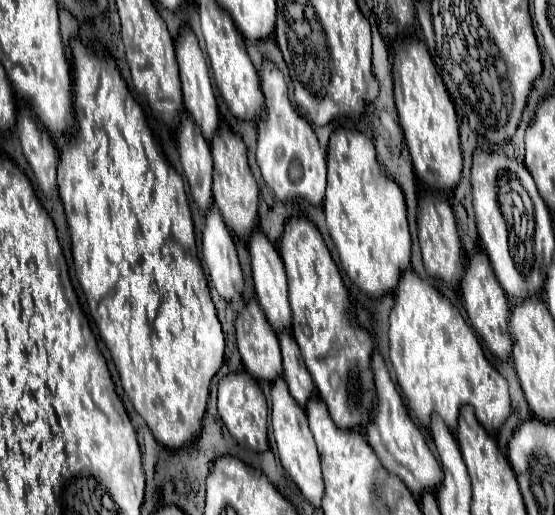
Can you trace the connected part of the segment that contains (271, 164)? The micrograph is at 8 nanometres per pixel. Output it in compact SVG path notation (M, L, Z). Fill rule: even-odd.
M272 60L262 62L260 70L260 88L264 94L266 104L266 116L258 122L258 150L256 150L256 162L262 172L264 182L268 188L274 190L274 194L280 200L296 200L306 198L310 204L320 204L324 200L327 180L326 152L318 146L318 138L310 126L310 122L300 116L290 98L288 98L288 82L284 80L284 74L276 68ZM298 158L302 164L302 180L292 182L290 180L290 162Z

